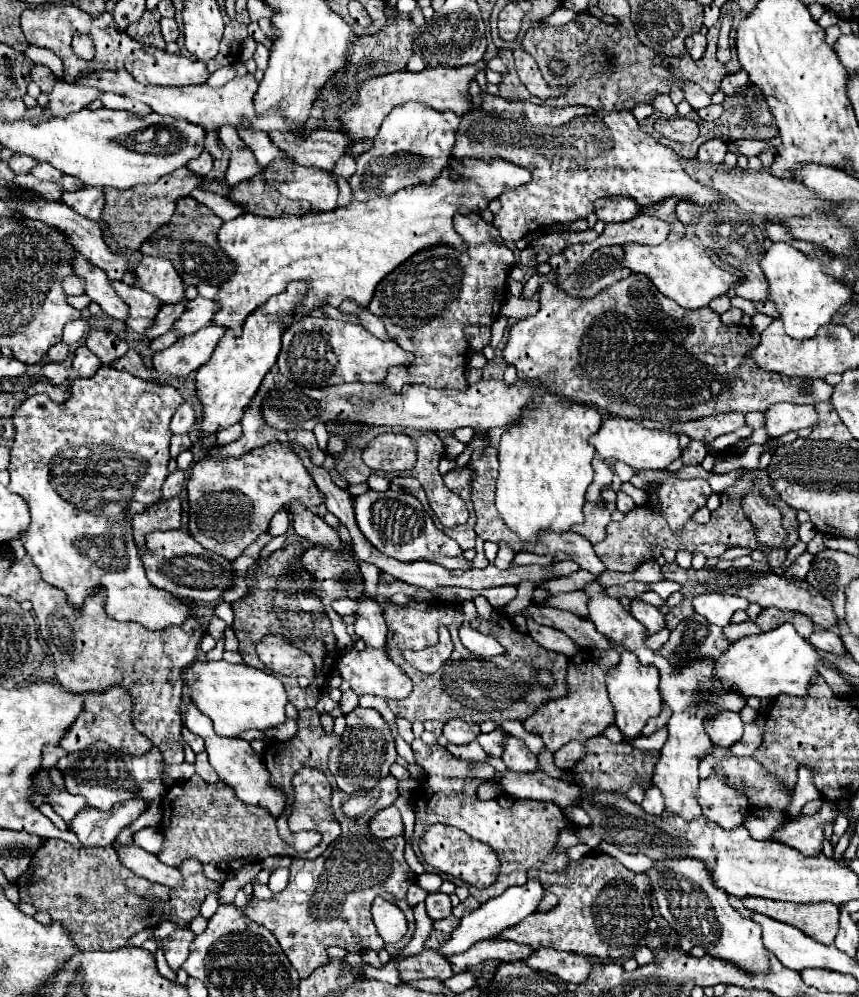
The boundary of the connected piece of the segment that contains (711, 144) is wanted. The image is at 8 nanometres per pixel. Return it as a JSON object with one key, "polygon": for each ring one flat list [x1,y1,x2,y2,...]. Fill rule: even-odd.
{"polygon":[[712,139,712,141,706,141,700,145,698,157,704,161,710,161,710,163,722,163,726,151,728,151,728,145,724,141]]}

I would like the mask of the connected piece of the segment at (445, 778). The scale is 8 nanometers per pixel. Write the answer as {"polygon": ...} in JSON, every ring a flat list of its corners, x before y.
{"polygon":[[422,739,412,741,412,751,418,765,424,769,424,781,418,795,414,797,416,829,426,829,434,823,446,823,466,831,472,839,490,845,502,863,502,893,510,885,524,885,526,869,530,865,548,873,560,873,568,869,570,859,566,851,580,843,576,835,578,825,570,821,556,803,518,799,522,803,512,803,512,807,504,809,496,799,480,801,476,797,478,785,468,779,468,761,452,757,442,745,426,745]]}

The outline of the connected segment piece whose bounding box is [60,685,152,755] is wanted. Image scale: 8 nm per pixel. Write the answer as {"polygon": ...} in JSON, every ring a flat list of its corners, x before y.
{"polygon":[[112,685,106,693,92,693,86,699,84,711,80,713,80,719,76,719,76,723,70,727,68,735,64,735,64,739,60,741,60,747,64,747,64,751,72,753,72,751,84,751,90,747,90,743,96,741,104,741,110,747,118,749,124,755,144,755,152,749,152,741,146,739,146,735,142,735,134,723,132,723,132,693,128,689,124,689,122,685]]}

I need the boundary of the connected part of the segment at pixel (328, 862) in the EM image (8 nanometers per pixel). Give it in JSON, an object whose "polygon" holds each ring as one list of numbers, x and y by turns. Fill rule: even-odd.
{"polygon":[[388,775,382,777,376,785,378,789,378,803,368,811,368,815,362,815,360,819,344,817,340,811,340,803,348,799,346,793,342,793,336,783,332,783,332,797,334,797,334,813,342,827,340,837,328,845,328,849,312,859,292,859,290,865,290,879,284,891,274,895,268,901,260,901,256,897,250,899,250,905,244,907,246,915,250,915,256,923,262,923,266,929,274,933,278,939,282,951,290,959,292,967,298,971,298,975,304,979,312,975,312,971,328,961,326,947,336,945,352,953,360,953,364,949,382,951,386,949,386,943,382,943,382,937,378,935,374,921,372,921,372,901,376,897,382,897,396,907,400,907,408,921,408,933,388,947,392,955,398,953,414,935,416,923,412,907,406,901,406,891,416,881,416,875,404,861,404,837,392,837,392,839,376,839,370,833,370,819,376,811,390,807,398,797,398,781]]}

